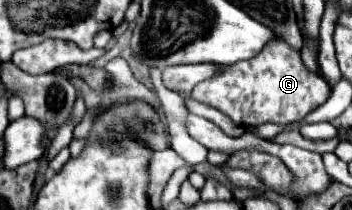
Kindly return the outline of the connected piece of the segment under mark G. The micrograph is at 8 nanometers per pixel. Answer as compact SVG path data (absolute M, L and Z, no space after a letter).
M279 39L269 41L269 45L265 45L265 49L249 61L239 61L237 65L217 65L217 73L213 73L209 81L195 85L191 91L193 99L219 109L237 125L299 121L323 105L329 95L327 81L317 81L317 75L303 67L300 52Z

